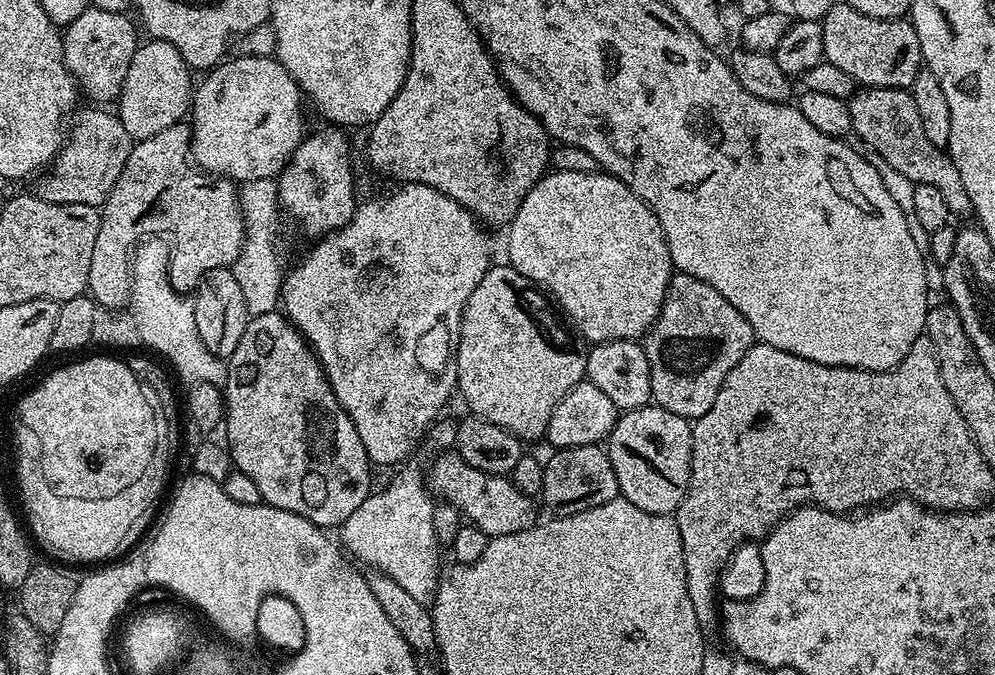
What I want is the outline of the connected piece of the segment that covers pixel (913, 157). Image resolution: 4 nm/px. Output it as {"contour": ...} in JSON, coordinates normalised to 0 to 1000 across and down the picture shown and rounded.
{"contour":[[[865,129],[857,135],[851,156],[856,196],[863,212],[874,216],[874,222],[890,234],[903,258],[911,258],[918,273],[940,276],[942,281],[947,281],[947,293],[951,293],[951,305],[958,321],[978,319],[975,287],[971,287],[971,274],[967,270],[967,258],[963,258],[963,246],[959,246],[950,221],[935,210],[914,132]]]}

